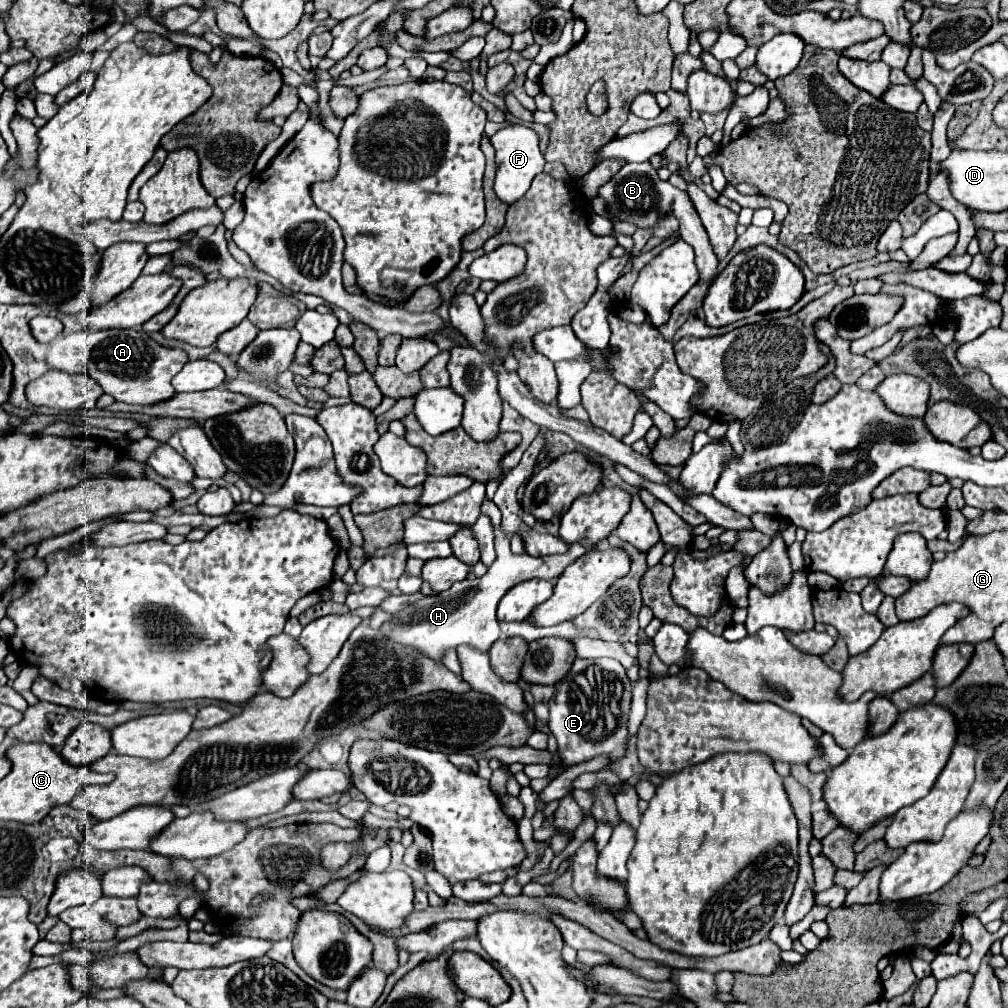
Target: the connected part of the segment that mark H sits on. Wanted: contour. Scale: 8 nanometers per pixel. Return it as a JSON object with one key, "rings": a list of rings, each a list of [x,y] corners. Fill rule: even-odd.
{"rings":[[[486,500],[482,504],[482,512],[486,516],[490,516],[492,520],[492,526],[494,526],[494,536],[496,536],[496,560],[494,564],[488,568],[488,572],[482,576],[482,578],[474,578],[474,580],[462,580],[462,582],[456,582],[452,584],[450,590],[446,592],[440,592],[436,596],[426,596],[422,600],[418,600],[416,604],[408,606],[404,612],[398,612],[394,614],[394,618],[390,622],[386,622],[380,630],[394,642],[400,642],[404,646],[412,646],[416,648],[418,652],[426,654],[428,658],[440,662],[444,652],[450,650],[450,648],[458,648],[460,644],[470,644],[472,648],[480,650],[480,652],[488,652],[490,646],[500,638],[500,626],[498,626],[498,620],[496,620],[496,606],[500,602],[500,598],[516,584],[520,582],[526,582],[526,580],[532,580],[532,578],[544,578],[544,580],[556,580],[566,566],[570,566],[572,562],[576,562],[582,554],[586,554],[586,550],[592,550],[592,548],[584,548],[582,544],[570,544],[568,552],[564,554],[550,554],[550,556],[528,556],[528,554],[514,554],[510,550],[510,536],[504,534],[500,530],[500,510],[498,506],[492,502],[492,500]]]}

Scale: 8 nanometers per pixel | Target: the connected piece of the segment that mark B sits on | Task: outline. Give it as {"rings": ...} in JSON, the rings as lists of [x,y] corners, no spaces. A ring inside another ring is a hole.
{"rings":[[[628,162],[608,184],[600,188],[600,196],[606,198],[610,214],[620,222],[632,222],[638,224],[638,228],[650,228],[656,226],[664,216],[674,214],[680,220],[680,236],[694,248],[696,252],[696,266],[700,270],[700,280],[710,278],[716,272],[718,258],[710,246],[708,234],[698,218],[698,212],[694,210],[694,204],[690,196],[678,188],[674,188],[670,182],[664,182],[658,178],[658,172],[650,162],[632,164]]]}

